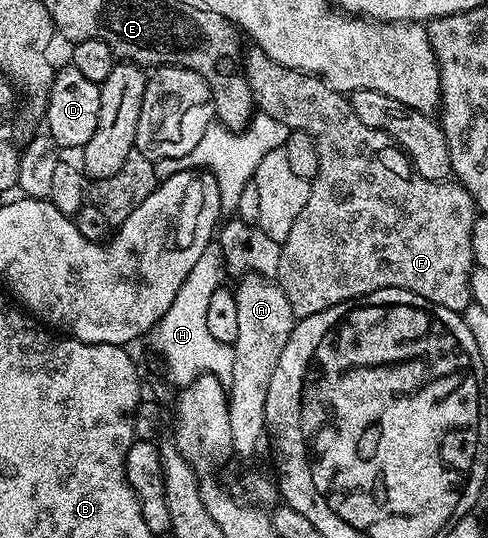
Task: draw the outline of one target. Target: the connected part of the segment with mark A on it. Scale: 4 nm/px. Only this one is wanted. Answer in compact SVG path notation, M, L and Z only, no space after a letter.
M243 275L233 289L236 298L237 329L232 374L228 381L228 426L232 430L232 446L237 455L250 456L266 436L266 403L268 385L276 371L276 362L288 346L296 317L277 279L261 275Z

